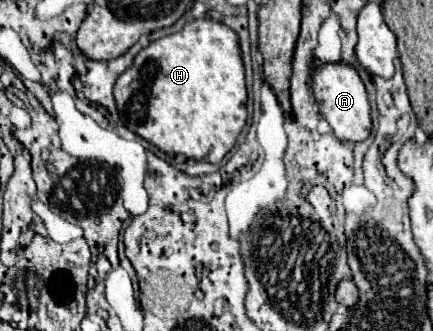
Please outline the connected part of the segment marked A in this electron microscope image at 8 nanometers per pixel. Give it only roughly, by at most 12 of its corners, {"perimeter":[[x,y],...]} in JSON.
{"perimeter":[[346,62],[316,64],[310,88],[340,140],[370,134],[370,104]]}

